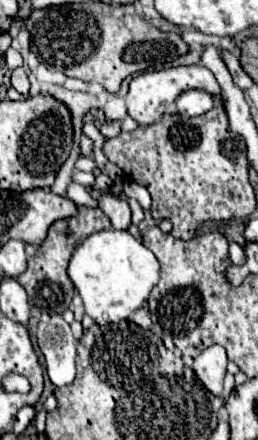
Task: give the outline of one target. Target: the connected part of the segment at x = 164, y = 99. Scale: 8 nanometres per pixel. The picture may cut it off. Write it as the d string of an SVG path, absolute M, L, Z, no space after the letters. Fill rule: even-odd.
M183 65L183 67L161 69L161 71L147 71L147 73L141 73L141 75L133 77L133 81L129 85L129 93L127 93L127 113L139 125L157 123L161 119L161 115L165 113L165 107L189 89L205 89L205 91L213 93L217 97L217 101L221 101L221 97L219 97L221 89L219 89L213 73L207 67L203 67L203 65Z

